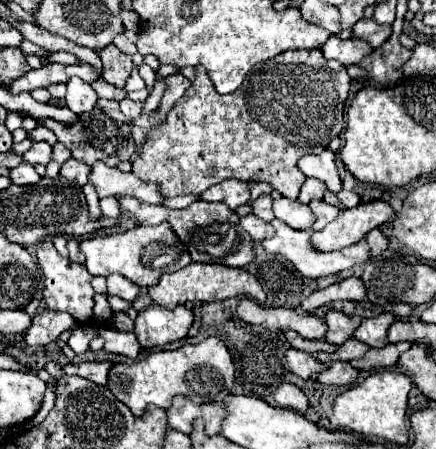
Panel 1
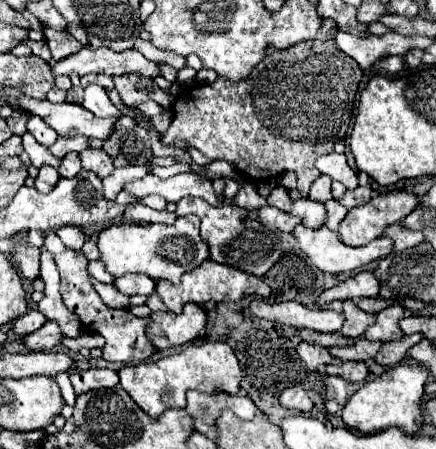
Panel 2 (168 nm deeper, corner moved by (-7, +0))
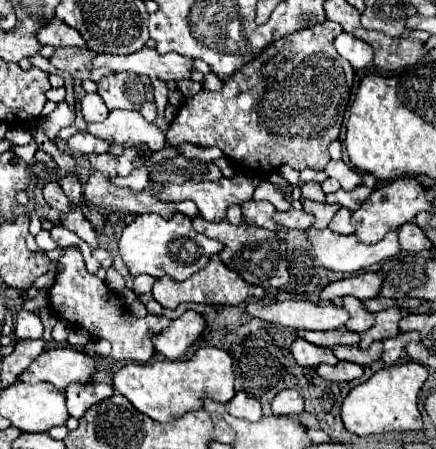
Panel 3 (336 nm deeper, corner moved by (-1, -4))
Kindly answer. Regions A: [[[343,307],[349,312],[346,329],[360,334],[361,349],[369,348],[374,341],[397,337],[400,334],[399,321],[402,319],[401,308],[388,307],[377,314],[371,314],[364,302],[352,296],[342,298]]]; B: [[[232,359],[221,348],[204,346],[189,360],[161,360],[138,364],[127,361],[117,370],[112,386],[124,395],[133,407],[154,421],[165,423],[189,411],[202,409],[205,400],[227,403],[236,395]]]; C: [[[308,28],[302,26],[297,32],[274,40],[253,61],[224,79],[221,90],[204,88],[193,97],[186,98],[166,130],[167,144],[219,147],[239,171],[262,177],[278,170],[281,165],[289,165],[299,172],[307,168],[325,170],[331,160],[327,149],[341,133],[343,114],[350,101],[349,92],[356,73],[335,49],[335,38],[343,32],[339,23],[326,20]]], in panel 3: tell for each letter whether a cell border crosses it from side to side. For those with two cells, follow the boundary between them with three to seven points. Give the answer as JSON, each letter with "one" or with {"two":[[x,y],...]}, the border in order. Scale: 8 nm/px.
{"A":{"two":[[374,314],[372,325],[360,334]]},"B":"one","C":"one"}

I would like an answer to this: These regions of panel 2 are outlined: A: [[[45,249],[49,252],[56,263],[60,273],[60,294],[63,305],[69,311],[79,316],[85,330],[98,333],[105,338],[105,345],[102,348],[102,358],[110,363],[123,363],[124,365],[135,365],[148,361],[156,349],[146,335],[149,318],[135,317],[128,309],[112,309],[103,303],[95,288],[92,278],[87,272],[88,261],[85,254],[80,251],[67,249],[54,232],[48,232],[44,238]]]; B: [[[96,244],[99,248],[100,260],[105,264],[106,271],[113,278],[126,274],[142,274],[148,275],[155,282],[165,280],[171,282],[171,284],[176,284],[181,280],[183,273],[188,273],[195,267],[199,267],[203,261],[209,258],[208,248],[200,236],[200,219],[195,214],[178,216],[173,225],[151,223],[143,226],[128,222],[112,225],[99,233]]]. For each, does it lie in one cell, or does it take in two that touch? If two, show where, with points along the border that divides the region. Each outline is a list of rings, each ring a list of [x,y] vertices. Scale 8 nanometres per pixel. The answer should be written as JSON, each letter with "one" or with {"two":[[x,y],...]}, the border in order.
{"A":"one","B":"one"}

